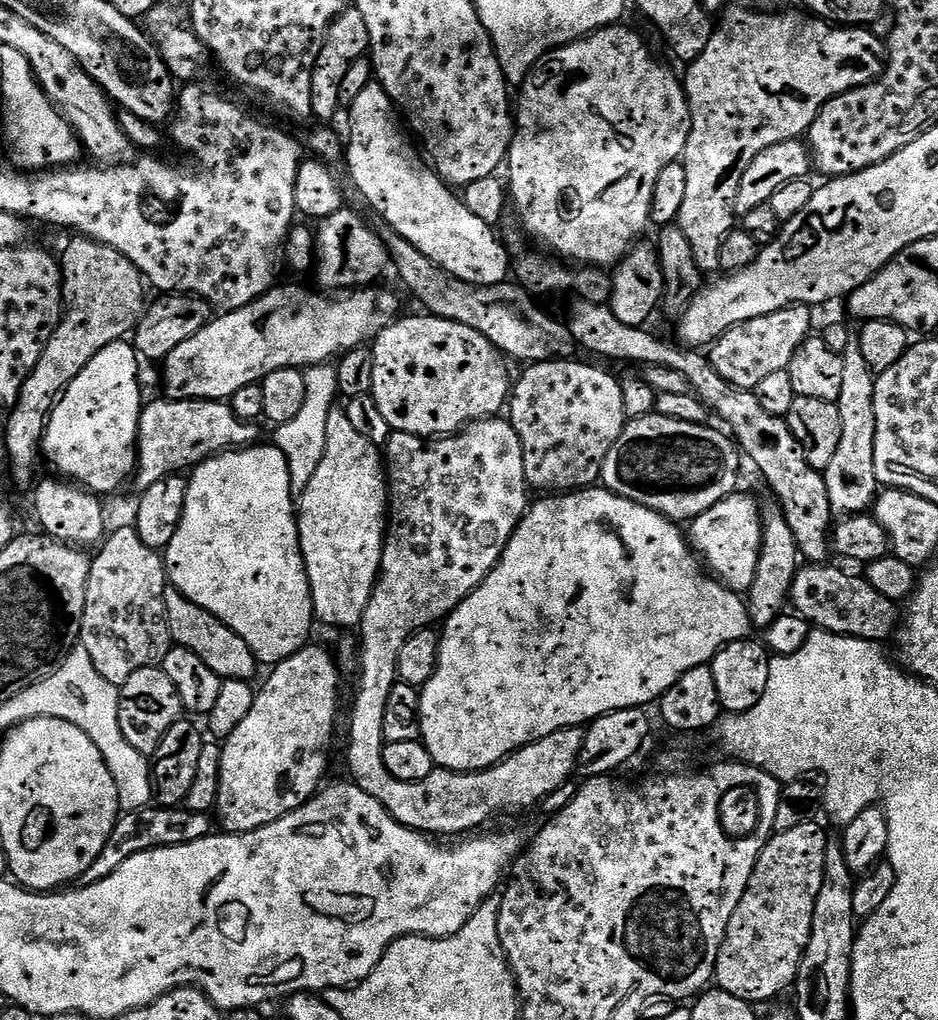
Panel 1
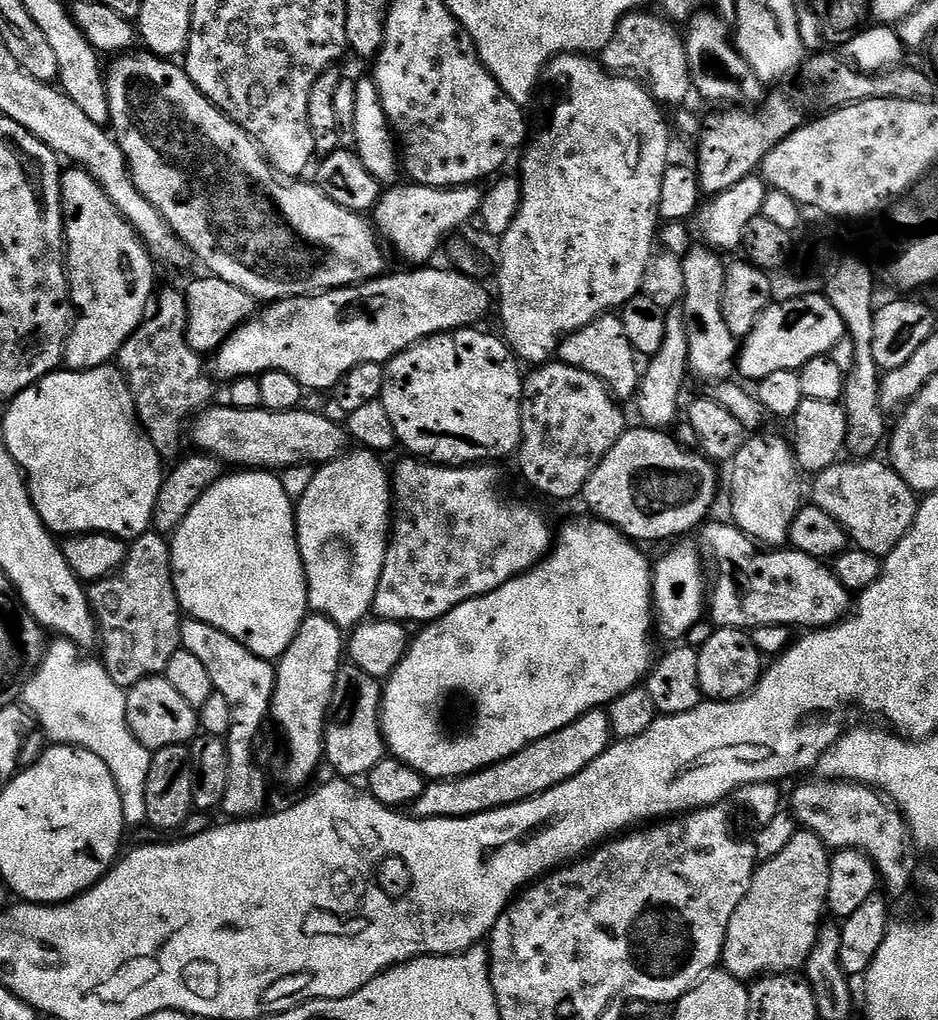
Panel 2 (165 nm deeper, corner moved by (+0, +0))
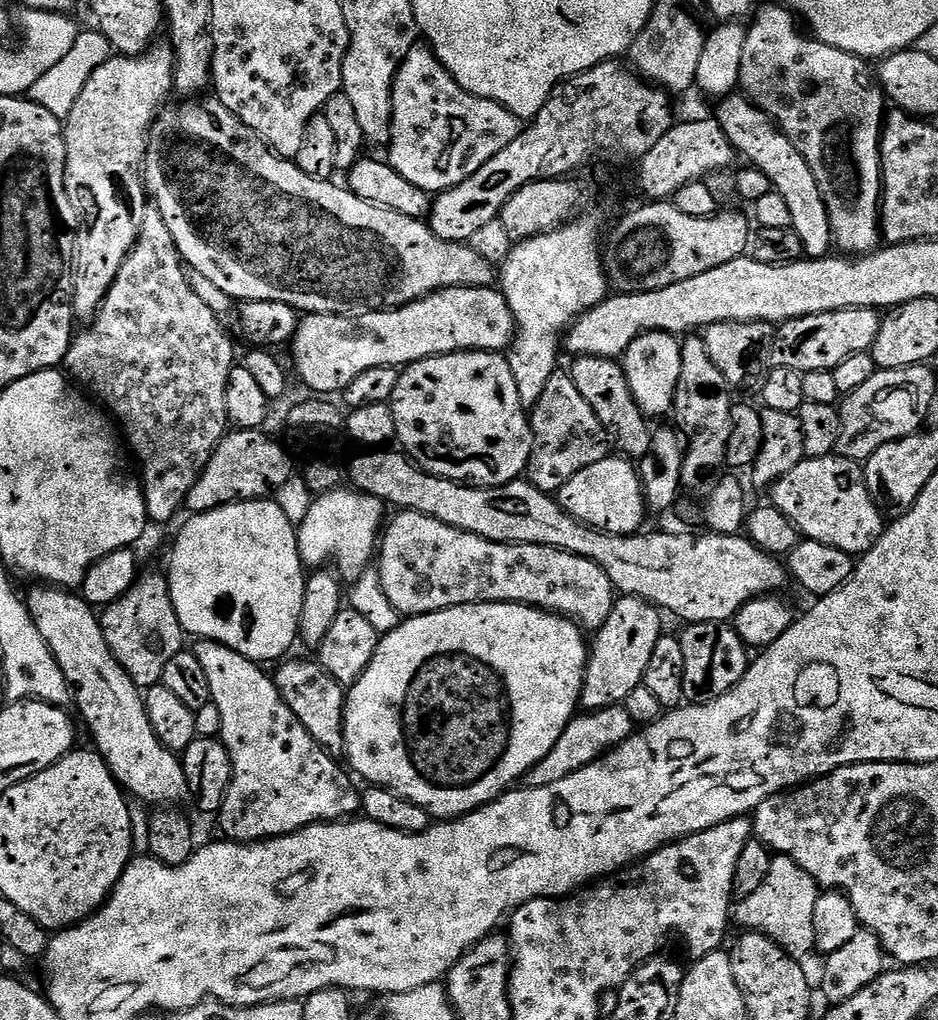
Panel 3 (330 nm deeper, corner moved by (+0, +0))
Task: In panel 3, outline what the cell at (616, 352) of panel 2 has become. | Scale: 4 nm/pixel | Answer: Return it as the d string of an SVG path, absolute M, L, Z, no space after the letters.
M577 356L571 362L570 375L574 386L578 386L578 394L582 394L582 398L590 402L594 414L598 414L598 422L602 422L608 431L615 451L639 462L650 448L653 429L648 428L649 421L634 398L634 390L630 390L623 363L611 356Z

